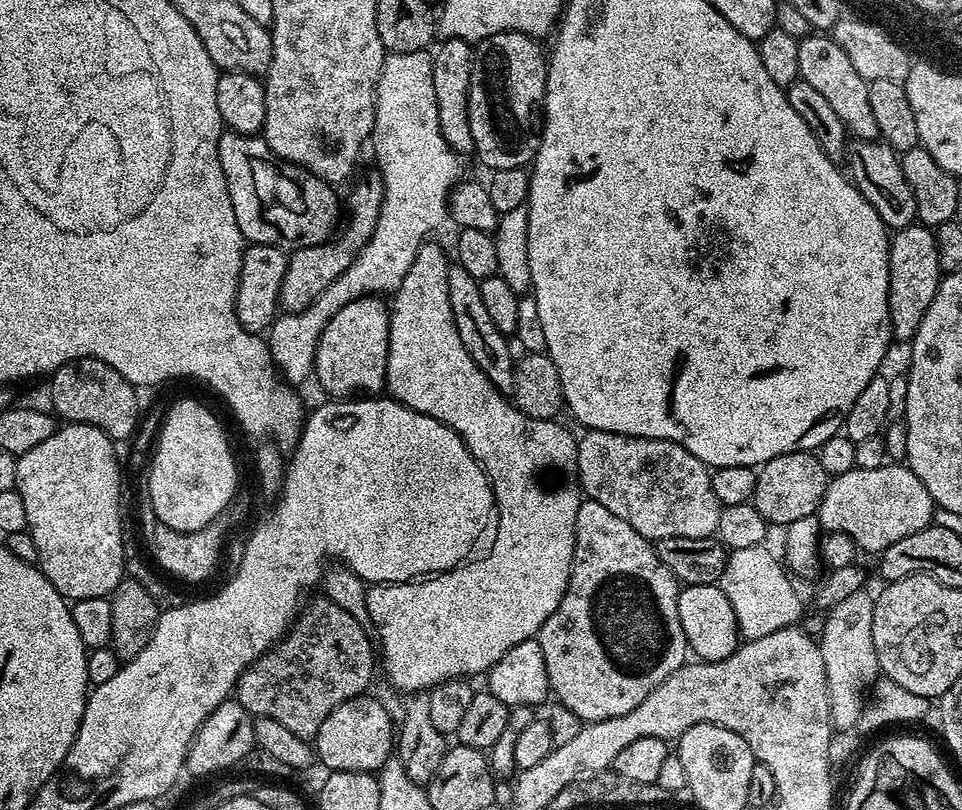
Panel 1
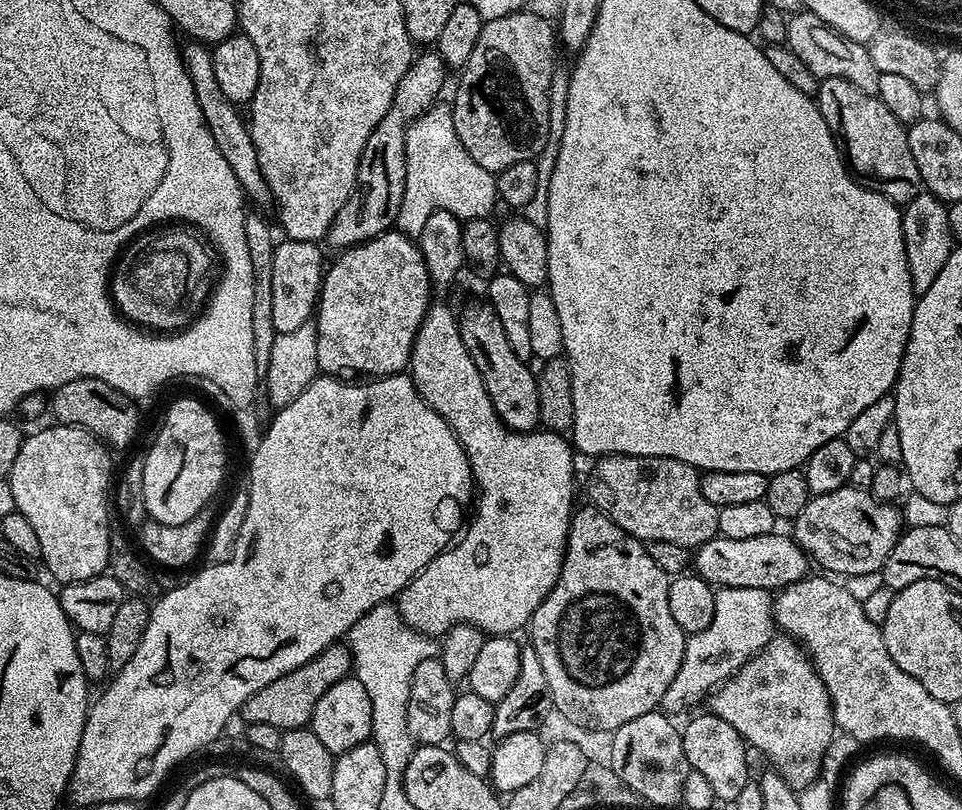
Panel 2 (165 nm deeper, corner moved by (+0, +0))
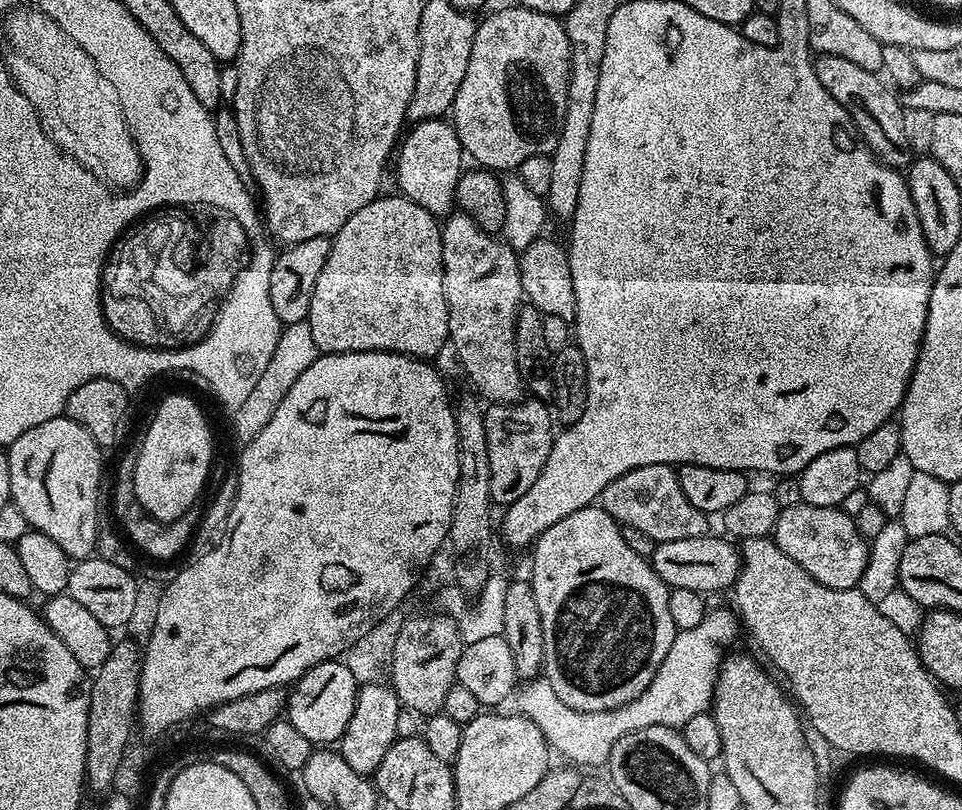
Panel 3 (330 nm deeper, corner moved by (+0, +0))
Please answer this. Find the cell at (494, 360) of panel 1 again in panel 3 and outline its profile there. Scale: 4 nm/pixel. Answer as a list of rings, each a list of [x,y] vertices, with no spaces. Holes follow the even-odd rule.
[[[521,398],[515,404],[492,404],[485,411],[487,449],[490,454],[490,494],[496,506],[518,502],[542,474],[546,458],[550,458],[554,439],[554,412],[545,401]]]

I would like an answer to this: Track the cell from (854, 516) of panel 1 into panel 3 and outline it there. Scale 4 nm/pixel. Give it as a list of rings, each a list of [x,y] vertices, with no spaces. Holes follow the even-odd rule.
[[[806,503],[795,504],[789,508],[781,508],[774,533],[776,545],[786,554],[786,558],[794,558],[806,574],[810,574],[822,586],[830,586],[834,590],[846,590],[859,585],[869,559],[869,541],[856,529],[856,521],[838,508],[819,508]]]

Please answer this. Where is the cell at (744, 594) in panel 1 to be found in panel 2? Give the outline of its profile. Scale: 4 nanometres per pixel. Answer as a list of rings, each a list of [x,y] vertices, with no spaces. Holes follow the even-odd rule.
[[[716,588],[714,616],[704,630],[684,641],[682,666],[666,690],[662,704],[669,713],[692,708],[736,673],[751,656],[758,655],[774,635],[774,596],[767,588]]]

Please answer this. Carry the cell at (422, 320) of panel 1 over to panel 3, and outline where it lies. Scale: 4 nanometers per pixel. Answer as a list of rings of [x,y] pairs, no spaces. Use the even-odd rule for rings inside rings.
[[[447,119],[422,120],[411,125],[412,129],[403,133],[398,147],[394,152],[394,164],[396,160],[396,184],[401,193],[408,197],[410,202],[422,206],[430,215],[444,218],[453,211],[456,202],[456,187],[461,172],[465,171],[466,153],[460,144],[456,129]]]

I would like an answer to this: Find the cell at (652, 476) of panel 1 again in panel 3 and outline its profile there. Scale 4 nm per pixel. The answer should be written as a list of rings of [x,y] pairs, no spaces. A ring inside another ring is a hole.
[[[671,464],[638,466],[638,470],[630,470],[622,474],[622,478],[614,478],[614,482],[606,486],[599,503],[615,518],[617,524],[634,526],[634,530],[650,534],[650,538],[654,538],[657,542],[698,538],[709,535],[710,532],[709,517],[703,512],[694,510],[694,506],[690,506],[686,494],[682,494],[678,471]]]

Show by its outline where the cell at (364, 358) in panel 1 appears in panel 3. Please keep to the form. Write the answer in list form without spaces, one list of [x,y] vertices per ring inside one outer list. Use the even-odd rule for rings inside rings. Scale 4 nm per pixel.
[[[381,194],[376,199],[371,200],[342,230],[338,230],[335,236],[331,237],[332,245],[330,254],[326,258],[326,266],[322,266],[322,274],[318,274],[318,282],[314,282],[314,294],[310,298],[310,310],[308,311],[308,325],[310,334],[314,337],[314,346],[318,346],[321,354],[333,352],[342,354],[343,352],[397,352],[399,356],[411,356],[425,362],[431,361],[431,356],[436,356],[443,350],[444,344],[449,343],[448,334],[448,303],[444,293],[444,263],[442,262],[442,238],[440,230],[441,221],[437,217],[430,215],[422,206],[410,202],[403,194],[387,196]]]

